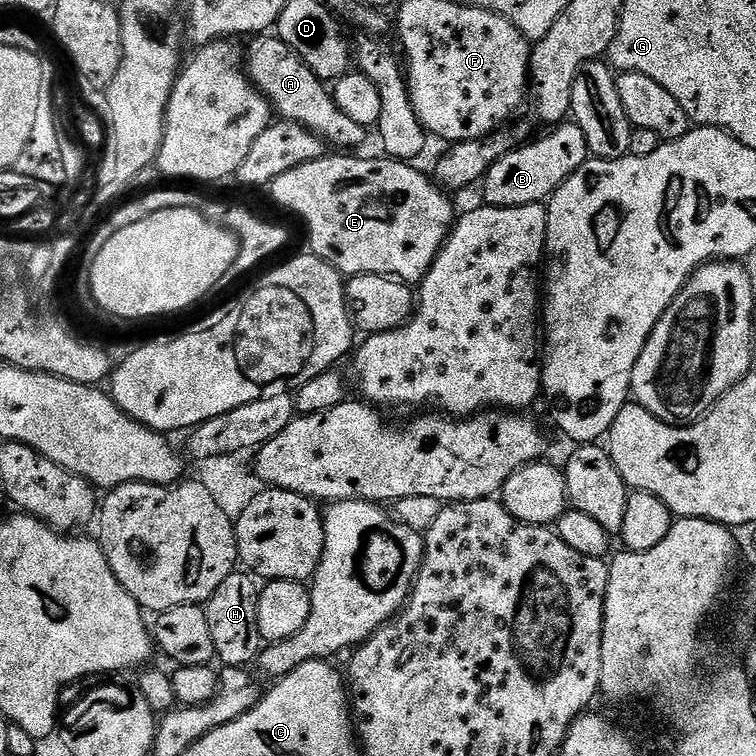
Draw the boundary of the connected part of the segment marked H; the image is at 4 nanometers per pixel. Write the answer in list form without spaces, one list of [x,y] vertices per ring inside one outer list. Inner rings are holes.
[[[237,570],[229,574],[226,582],[222,582],[218,590],[214,590],[214,594],[207,602],[210,638],[214,638],[216,660],[223,667],[248,668],[251,660],[253,663],[262,651],[262,641],[258,630],[260,589],[261,585],[255,575],[244,570]]]

